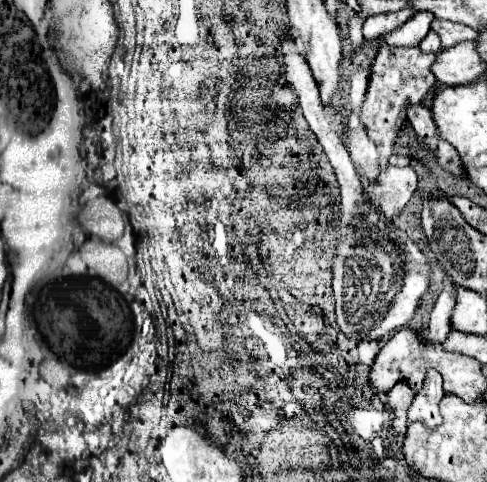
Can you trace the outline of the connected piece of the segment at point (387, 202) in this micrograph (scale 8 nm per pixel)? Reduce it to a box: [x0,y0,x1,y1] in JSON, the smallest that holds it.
[366,166,418,222]

